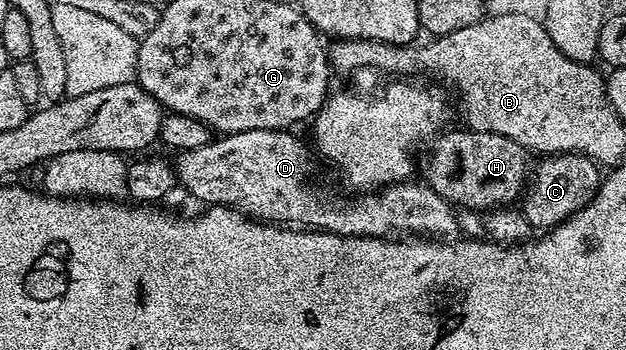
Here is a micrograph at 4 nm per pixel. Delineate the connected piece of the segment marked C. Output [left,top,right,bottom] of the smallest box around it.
[521,152,601,230]

